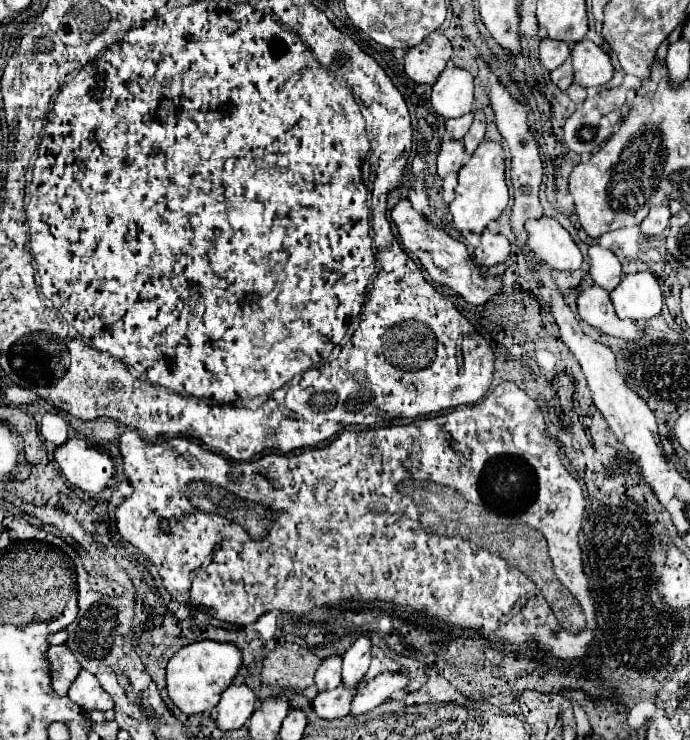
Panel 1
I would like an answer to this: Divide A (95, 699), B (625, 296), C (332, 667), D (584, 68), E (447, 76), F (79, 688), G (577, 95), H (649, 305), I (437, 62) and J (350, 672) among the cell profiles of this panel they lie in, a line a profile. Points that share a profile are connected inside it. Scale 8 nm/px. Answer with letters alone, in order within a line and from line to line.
A F
B H
C
D
E
G
I
J

